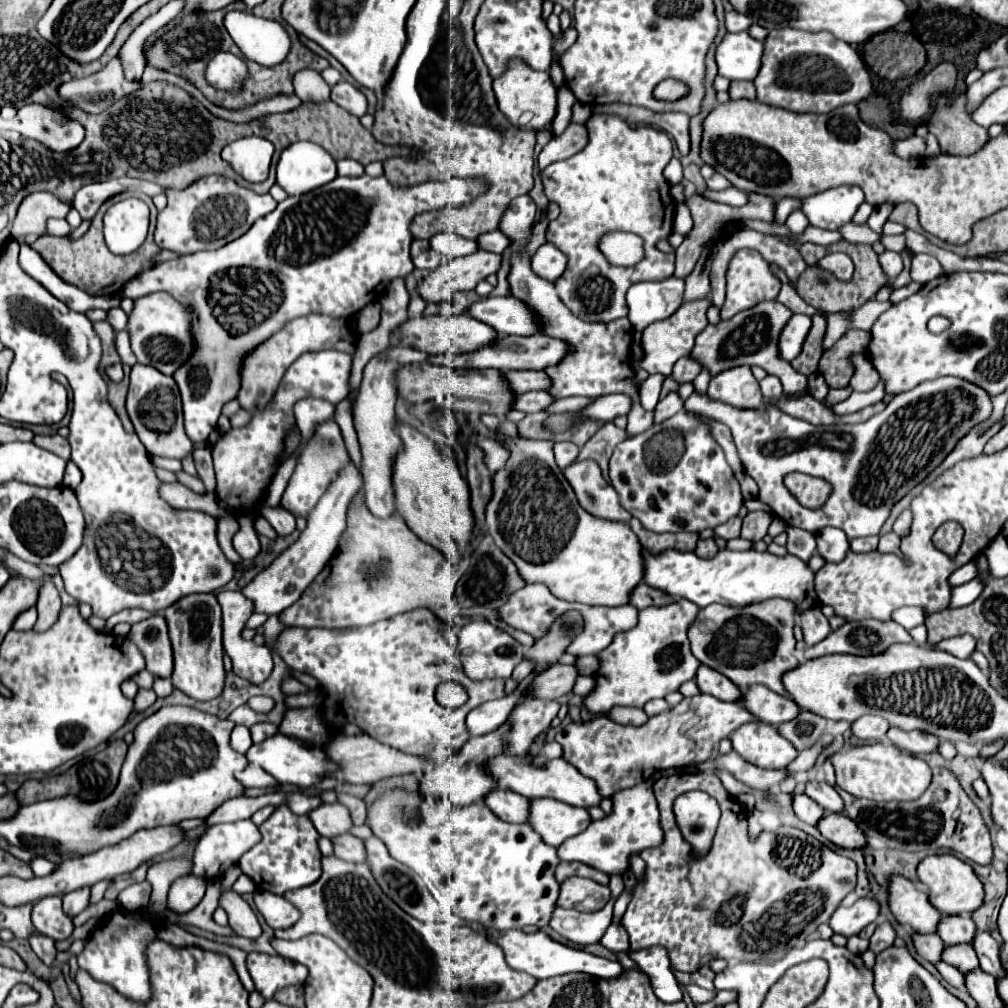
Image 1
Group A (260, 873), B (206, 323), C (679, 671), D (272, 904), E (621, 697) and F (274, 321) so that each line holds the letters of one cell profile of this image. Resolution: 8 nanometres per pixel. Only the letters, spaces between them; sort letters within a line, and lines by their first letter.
A
B F
C E
D

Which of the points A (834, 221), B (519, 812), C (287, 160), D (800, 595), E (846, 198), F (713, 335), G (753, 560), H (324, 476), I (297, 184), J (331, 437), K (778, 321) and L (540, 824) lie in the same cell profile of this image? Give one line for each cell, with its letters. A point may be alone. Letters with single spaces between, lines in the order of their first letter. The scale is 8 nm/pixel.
A E
B
C I
D G
F K
H J
L

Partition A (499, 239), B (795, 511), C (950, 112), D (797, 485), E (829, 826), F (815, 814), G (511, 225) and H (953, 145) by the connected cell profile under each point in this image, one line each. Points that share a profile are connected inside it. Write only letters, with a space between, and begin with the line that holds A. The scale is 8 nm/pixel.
A
B
C H
D
E
F
G

